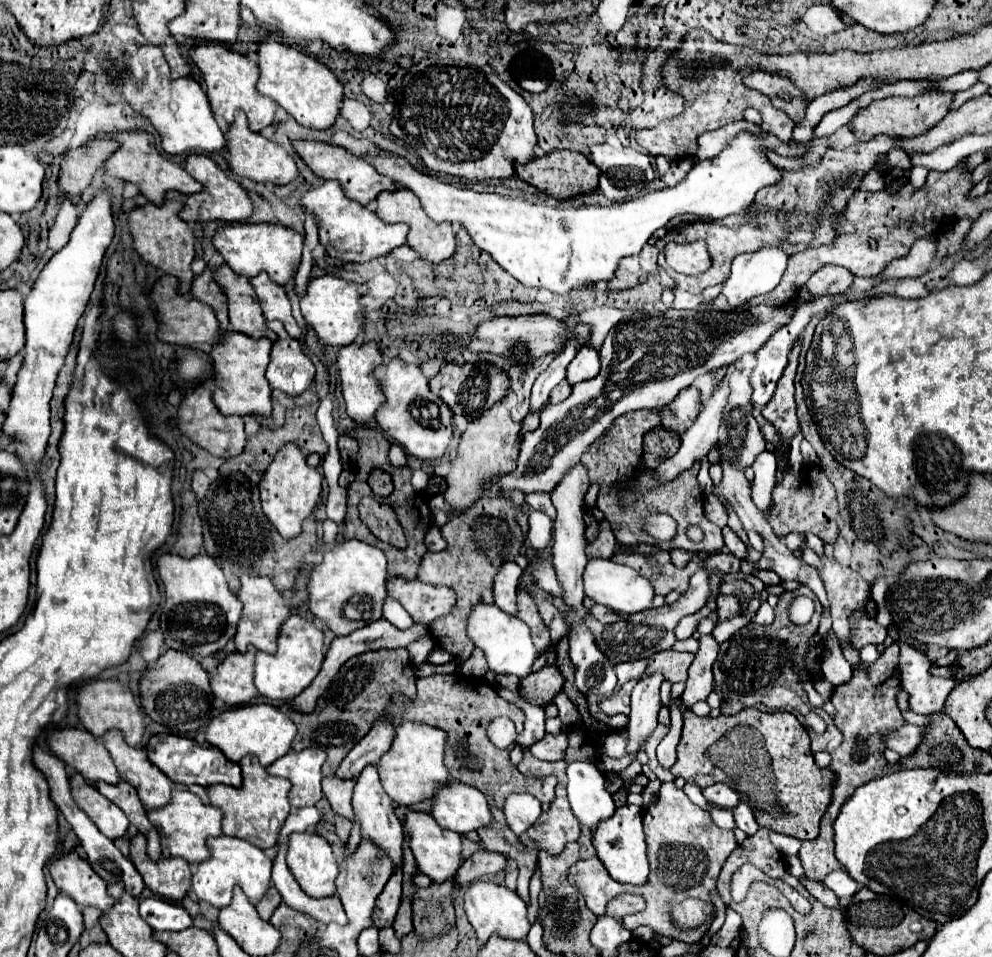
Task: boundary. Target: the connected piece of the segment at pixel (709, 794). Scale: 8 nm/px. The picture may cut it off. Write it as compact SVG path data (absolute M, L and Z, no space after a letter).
M712 784L712 786L704 788L702 794L710 804L714 804L718 808L724 808L724 810L734 810L740 802L738 794L728 784Z

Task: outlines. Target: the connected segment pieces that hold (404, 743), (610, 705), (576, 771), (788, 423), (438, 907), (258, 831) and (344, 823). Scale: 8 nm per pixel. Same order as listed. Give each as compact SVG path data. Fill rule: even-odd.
M404 722L396 726L396 736L392 740L390 752L386 752L386 756L382 756L382 760L378 762L378 774L384 792L398 806L408 808L412 804L432 798L434 788L450 778L444 766L444 742L446 732L442 732L440 728L414 722Z
M640 678L626 682L612 698L602 700L602 704L600 704L602 712L608 714L608 716L614 716L614 714L624 714L624 716L628 716L628 714L630 714L630 692L632 692L632 688L634 688L634 684L636 684L638 680L640 680Z
M594 760L574 762L566 768L568 774L568 800L574 816L594 828L600 820L614 814L616 806L612 796L604 788L604 774L598 770Z
M796 340L794 348L790 348L792 360L790 360L790 366L786 366L786 372L782 374L782 380L778 380L774 400L770 400L770 404L766 404L766 408L762 410L764 418L778 428L786 444L800 428L796 418L796 402L794 402L794 374L798 366L798 354L800 354L800 340Z
M432 882L428 888L418 888L414 894L414 930L424 938L442 932L448 924L454 924L452 906L452 882Z
M244 756L238 764L242 768L242 788L232 788L226 784L208 786L206 790L208 790L210 804L222 810L222 832L226 836L242 838L250 844L256 844L262 850L272 848L290 812L288 792L292 784L286 778L268 774L266 768L258 764L256 756Z
M334 816L334 818L336 818L336 822L334 822L334 826L336 826L336 836L338 836L340 842L344 844L344 842L348 842L348 836L350 836L350 830L352 830L352 822L346 820L346 818L342 818L342 816Z

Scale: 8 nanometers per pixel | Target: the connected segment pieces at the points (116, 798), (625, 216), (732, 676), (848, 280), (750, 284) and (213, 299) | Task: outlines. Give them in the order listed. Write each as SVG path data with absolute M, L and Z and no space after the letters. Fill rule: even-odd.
M98 780L96 788L102 796L106 796L110 802L114 802L128 816L130 824L134 824L146 836L148 856L152 860L160 860L162 858L162 854L160 854L160 836L158 836L156 828L150 824L150 820L146 818L146 810L138 800L136 790L128 782L122 782L122 780L120 780L120 784L106 784L106 782Z
M738 132L720 156L696 162L690 174L674 188L650 192L644 198L634 198L628 202L612 202L610 206L580 208L548 208L528 204L520 198L460 190L436 180L434 176L418 172L406 158L392 152L368 154L366 160L380 174L412 190L420 198L424 212L434 222L462 224L472 242L480 250L488 252L524 286L546 288L554 294L572 294L574 290L592 286L598 280L610 280L618 268L620 256L640 254L652 232L664 228L666 222L678 214L720 220L730 214L748 212L756 192L778 184L782 178L782 170L768 158L768 152L784 158L802 158L808 154L808 148L794 140L778 140L770 132ZM596 256L600 256L600 260Z
M806 586L796 588L794 592L782 592L778 596L778 606L776 606L776 618L770 626L756 626L748 622L742 630L738 630L730 640L720 644L718 658L714 662L714 692L718 692L722 706L722 714L736 714L744 708L758 708L760 710L760 700L762 696L776 684L792 688L798 696L806 698L806 692L802 688L798 672L806 672L806 650L808 650L808 640L816 634L818 622L820 622L822 606L814 592ZM796 596L812 596L816 602L816 612L812 620L804 626L794 626L788 618L788 606Z
M824 266L806 282L806 288L810 294L808 300L814 300L826 294L842 294L848 290L850 284L852 284L852 276L846 268Z
M766 246L754 254L736 256L730 278L722 286L722 296L736 308L754 296L772 292L786 270L786 262L788 256L780 246Z
M206 268L202 276L194 278L190 296L208 304L216 312L216 318L220 322L220 332L226 332L226 328L228 328L228 302L226 302L222 288L218 288L218 284L214 282L212 272L214 272L212 268Z

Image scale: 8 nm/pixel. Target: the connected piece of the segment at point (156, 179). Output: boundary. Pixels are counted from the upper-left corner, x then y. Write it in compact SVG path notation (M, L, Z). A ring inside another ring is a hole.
M130 130L130 132L112 132L106 136L110 136L118 142L118 150L110 156L110 160L106 160L104 170L114 178L136 184L140 194L146 196L152 204L162 204L164 194L168 190L178 190L180 194L196 194L202 190L202 184L198 180L194 180L180 164L166 160L156 150L152 134L142 132L142 130Z

